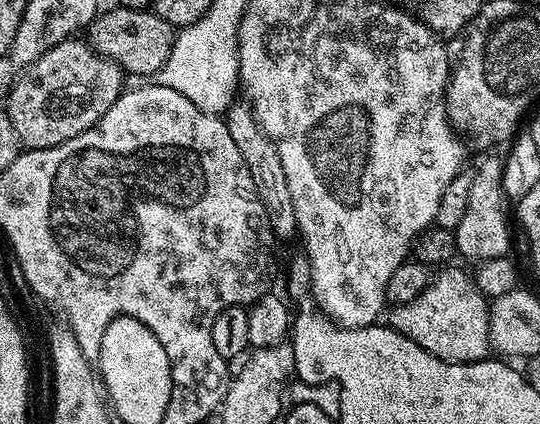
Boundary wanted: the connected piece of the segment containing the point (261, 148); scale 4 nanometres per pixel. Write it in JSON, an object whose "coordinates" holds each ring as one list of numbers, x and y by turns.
{"coordinates":[[245,100,235,101,226,109,224,121,236,148,240,148,240,156,244,156,244,164,248,164,248,172,252,176,252,184,256,184,256,196,260,204,264,204,264,212,268,212,268,224,274,229,274,237,279,243,295,237,296,207,292,204,292,195,288,193,288,179,284,176,284,164,280,164,280,152,276,152,276,144,268,140,266,133,260,128,250,103]]}

